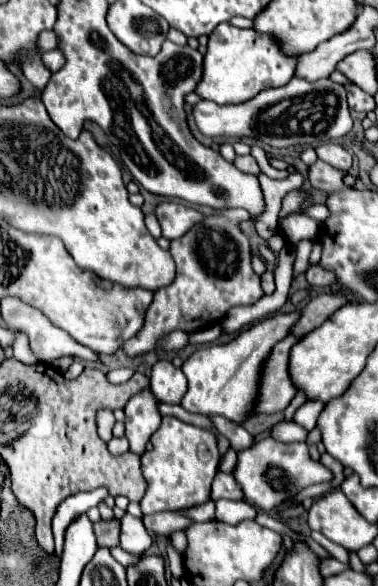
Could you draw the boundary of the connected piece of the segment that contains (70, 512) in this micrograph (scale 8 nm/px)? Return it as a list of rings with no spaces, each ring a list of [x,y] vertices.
[[[96,488],[92,492],[82,492],[82,494],[74,494],[68,496],[56,510],[54,520],[52,520],[52,528],[54,528],[54,540],[56,540],[56,554],[62,554],[64,548],[64,532],[66,526],[72,524],[72,520],[76,520],[78,516],[82,516],[84,512],[88,512],[90,508],[94,508],[98,502],[102,502],[108,496],[108,488]]]

